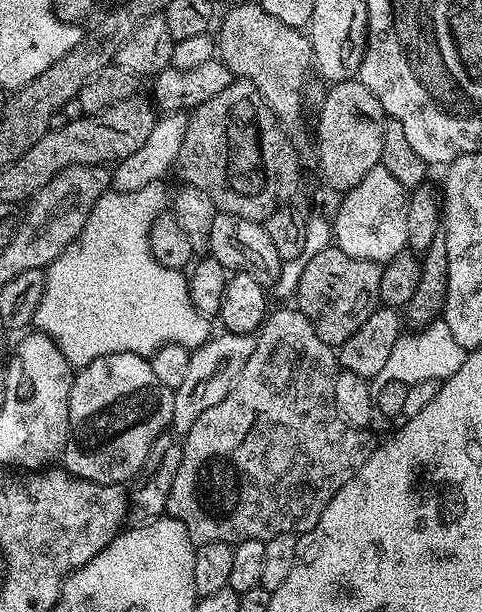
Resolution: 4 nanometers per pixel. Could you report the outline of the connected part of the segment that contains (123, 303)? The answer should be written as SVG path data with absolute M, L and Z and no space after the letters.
M155 181L149 183L146 187L140 188L139 191L122 191L121 193L109 191L103 193L98 199L98 203L94 203L82 231L48 266L44 274L42 303L38 303L34 325L37 330L54 339L57 347L60 348L62 355L67 359L73 370L84 369L90 363L94 363L94 359L102 359L102 355L114 355L115 353L151 355L157 349L162 348L163 345L181 345L187 349L196 350L209 341L209 318L202 316L194 307L194 303L190 299L187 276L181 270L162 267L162 263L158 263L158 259L154 259L154 255L150 251L150 227L154 223L154 219L158 219L158 215L165 212L170 205L170 192L168 193L166 186L167 184L164 181Z

